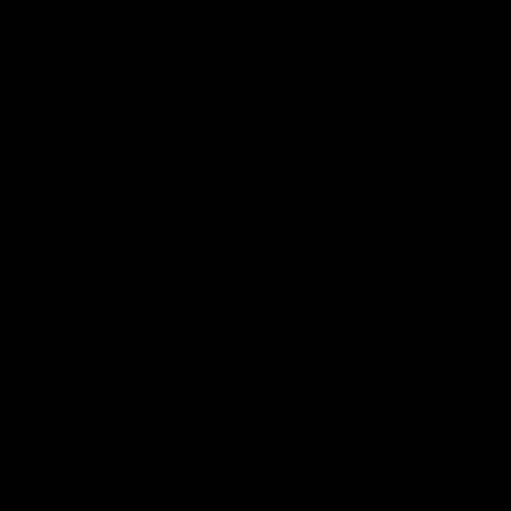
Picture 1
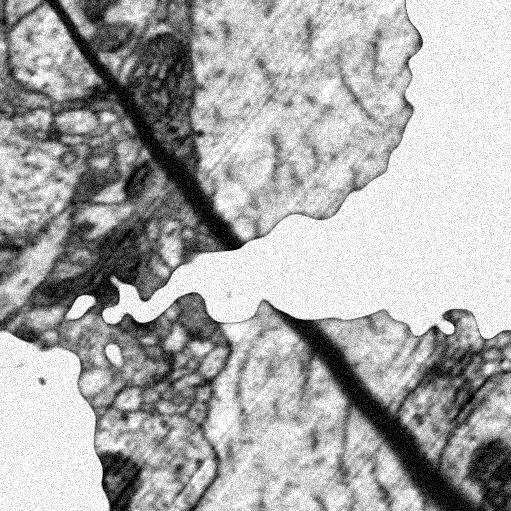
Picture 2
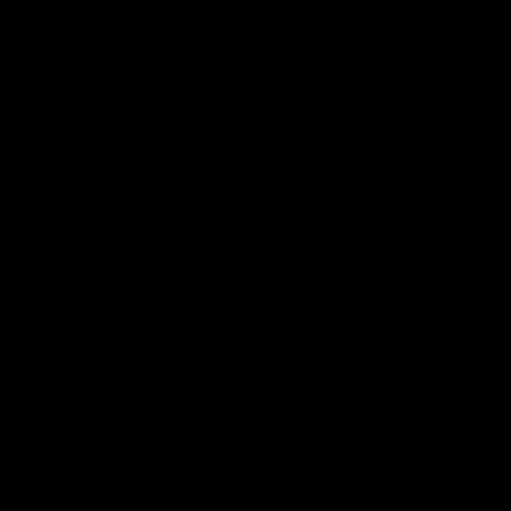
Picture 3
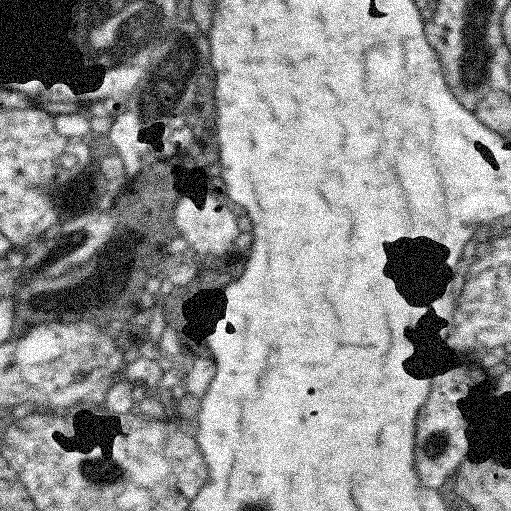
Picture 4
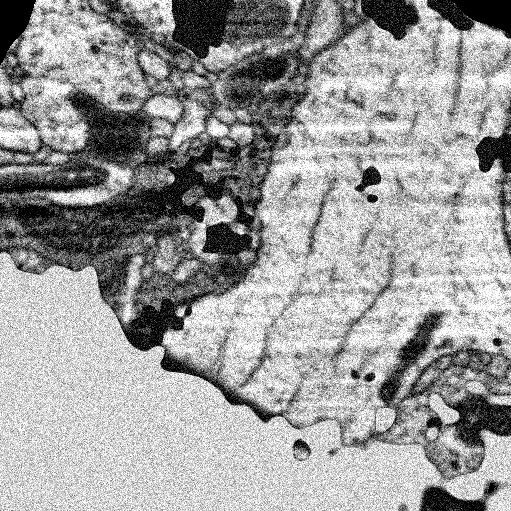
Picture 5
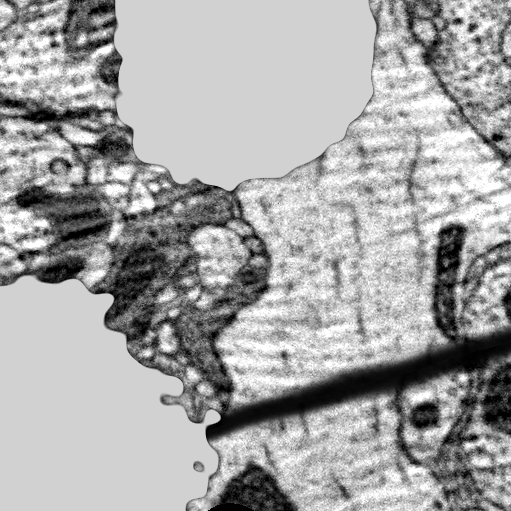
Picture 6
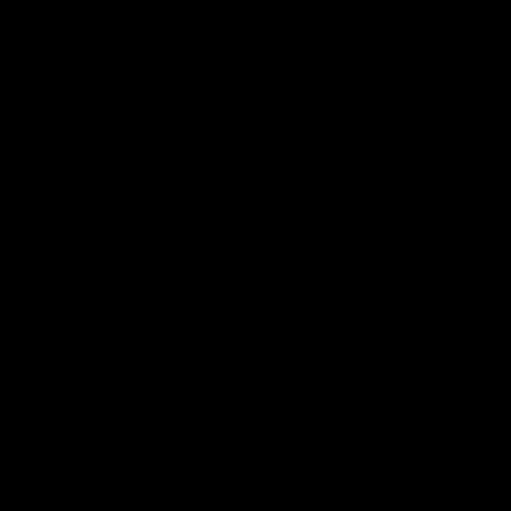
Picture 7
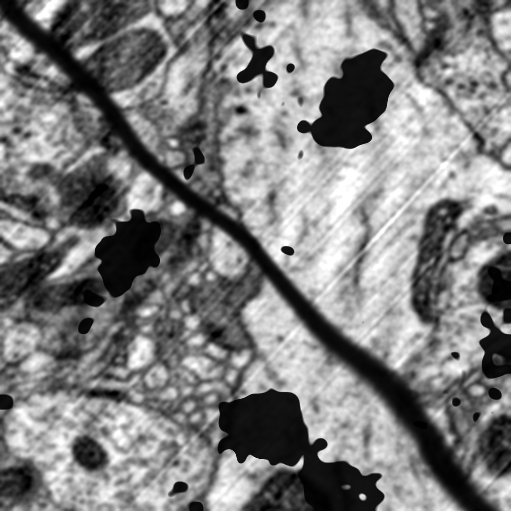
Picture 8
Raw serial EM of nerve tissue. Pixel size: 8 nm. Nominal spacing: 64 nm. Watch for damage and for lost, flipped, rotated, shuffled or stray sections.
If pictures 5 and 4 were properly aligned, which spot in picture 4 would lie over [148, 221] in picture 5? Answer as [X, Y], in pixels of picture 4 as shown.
[144, 251]

